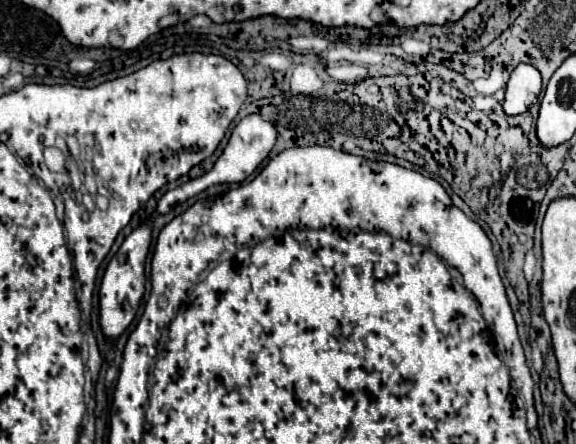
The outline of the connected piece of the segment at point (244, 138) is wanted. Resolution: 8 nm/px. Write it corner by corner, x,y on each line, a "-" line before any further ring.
249,114
249,116
245,116
245,118
233,128
231,138
229,138
229,144
227,144
227,148
223,150
223,154
219,156
219,160
215,162
215,166
213,166
209,172
205,172
203,176
199,176
199,178
195,178
195,180
189,180
189,182
185,182
185,184
169,190
169,192
159,200
157,212
159,212
159,214
167,214
167,212
173,208
173,204
185,202
185,200
193,198
195,194
207,190
207,188
213,186
213,184
235,184
235,182
243,182
243,180
245,180
247,176
251,176
251,174
257,170
257,166
269,156
269,152
271,152
271,148
275,146
275,142
277,142
277,128
275,128
275,124
271,124
269,120
263,120
259,114

